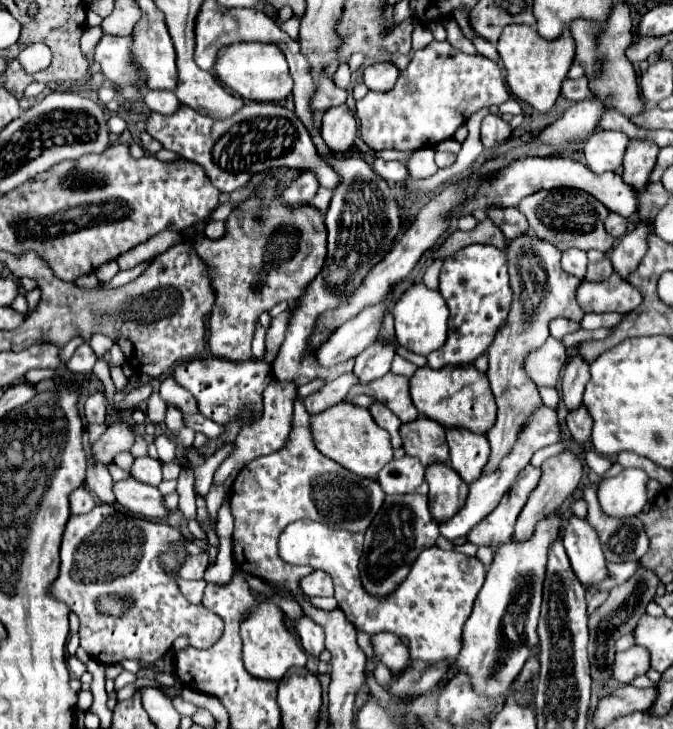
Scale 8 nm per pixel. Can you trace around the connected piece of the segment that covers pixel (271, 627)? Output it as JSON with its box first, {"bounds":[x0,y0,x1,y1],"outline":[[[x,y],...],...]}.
{"bounds":[240,601,308,681],"outline":[[[260,601],[248,619],[240,625],[240,637],[244,641],[244,667],[250,675],[258,679],[280,681],[284,673],[292,667],[306,667],[308,653],[300,647],[298,639],[284,625],[284,613],[278,605],[270,601]]]}

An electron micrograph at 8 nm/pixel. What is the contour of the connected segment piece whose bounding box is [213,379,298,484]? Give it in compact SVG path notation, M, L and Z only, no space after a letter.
M274 379L268 385L268 389L264 389L264 411L262 411L262 417L256 423L252 423L250 427L246 427L244 431L240 431L240 435L236 439L234 453L218 467L213 477L213 484L226 481L228 475L230 475L230 471L234 467L244 467L246 463L252 461L252 457L274 453L274 451L282 449L290 441L290 431L292 431L292 403L294 403L296 397L298 397L296 395L296 387L292 387L292 383L288 383L288 381Z

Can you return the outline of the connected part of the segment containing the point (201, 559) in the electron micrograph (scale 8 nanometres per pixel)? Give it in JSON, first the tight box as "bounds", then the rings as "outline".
{"bounds":[184,551,208,579],"outline":[[[208,551],[200,555],[190,555],[188,563],[184,563],[184,579],[202,579],[204,571],[208,569]]]}

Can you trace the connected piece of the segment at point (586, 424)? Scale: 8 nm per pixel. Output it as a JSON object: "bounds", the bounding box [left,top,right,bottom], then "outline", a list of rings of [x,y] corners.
{"bounds":[566,405,592,445],"outline":[[[584,405],[580,407],[580,411],[576,411],[576,415],[566,417],[566,427],[578,445],[584,445],[590,439],[592,419],[588,419],[588,411],[584,411]]]}

